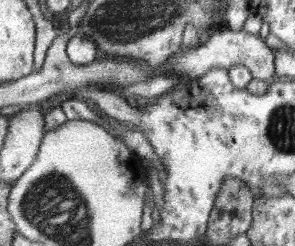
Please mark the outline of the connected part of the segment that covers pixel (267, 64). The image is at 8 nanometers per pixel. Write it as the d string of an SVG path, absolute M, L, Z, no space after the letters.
M224 25L212 31L205 42L193 48L184 48L172 55L162 66L165 74L180 74L190 76L191 80L198 79L213 68L227 68L229 71L233 66L241 64L251 70L254 78L263 81L270 81L277 75L276 72L276 51L266 44L262 36L249 34L243 29L232 30Z

